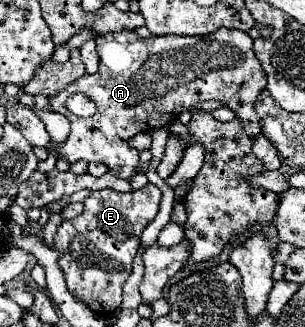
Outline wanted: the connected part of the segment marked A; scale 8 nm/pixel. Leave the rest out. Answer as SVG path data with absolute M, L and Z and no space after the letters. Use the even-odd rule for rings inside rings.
M219 28L205 36L151 36L143 40L135 30L109 32L99 38L99 70L91 76L83 76L71 82L65 90L49 98L53 110L65 114L71 122L71 136L59 146L59 158L69 162L103 162L109 174L117 178L131 178L139 166L137 154L127 156L127 142L139 132L151 132L177 118L183 110L193 108L199 100L219 100L231 108L241 120L249 138L261 134L259 116L253 102L267 86L267 76L255 60L253 40L243 30ZM83 92L97 104L97 114L91 118L77 118L65 108L65 100L71 94ZM121 144L123 154L121 154Z

